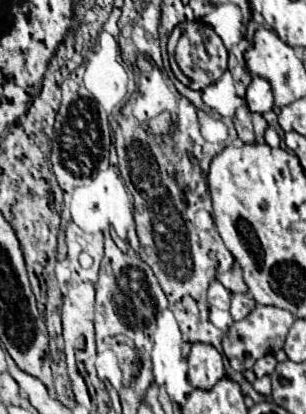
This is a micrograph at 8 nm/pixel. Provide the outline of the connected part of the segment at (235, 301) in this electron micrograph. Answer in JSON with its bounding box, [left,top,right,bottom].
[231,294,257,320]

